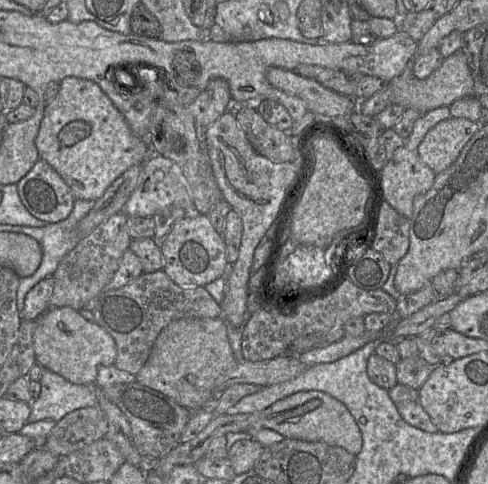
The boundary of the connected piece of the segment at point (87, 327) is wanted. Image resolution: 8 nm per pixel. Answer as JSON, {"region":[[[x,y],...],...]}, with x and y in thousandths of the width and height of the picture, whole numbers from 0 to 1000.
{"region":[[[145,634],[98,636],[80,657],[68,692],[76,752],[150,793],[191,793],[207,760],[232,754],[240,717],[232,696],[205,671],[172,659]]]}

